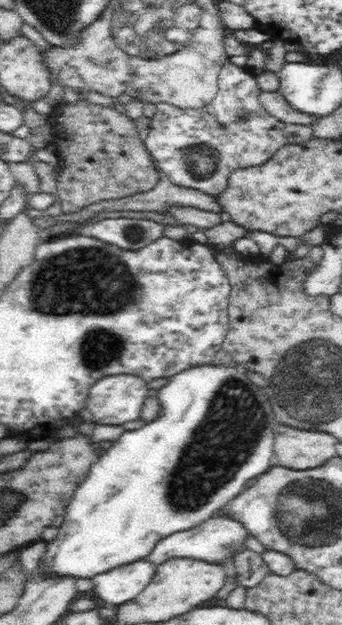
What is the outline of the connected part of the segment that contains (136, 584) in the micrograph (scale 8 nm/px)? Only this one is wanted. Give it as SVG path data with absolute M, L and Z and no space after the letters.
M144 559L112 567L98 573L93 579L94 599L100 605L121 607L139 597L145 586L151 581L155 565Z

